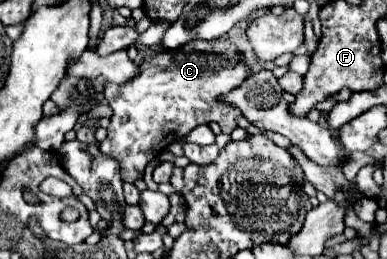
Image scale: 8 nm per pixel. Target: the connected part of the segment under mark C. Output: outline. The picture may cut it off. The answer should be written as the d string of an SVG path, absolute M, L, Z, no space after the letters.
M215 39L215 41L193 41L187 45L181 45L179 49L159 49L149 51L145 59L139 65L139 75L129 79L123 85L105 83L103 85L103 97L113 109L109 135L103 143L99 143L99 151L107 157L113 157L121 167L121 177L127 183L135 183L143 177L143 171L147 163L151 163L163 149L173 145L175 141L181 141L189 131L193 131L197 125L209 125L219 123L223 133L231 133L237 127L237 119L241 119L241 111L235 105L229 105L223 101L227 93L237 89L245 83L245 79L251 75L251 69L245 65L243 53L235 47L231 39Z

